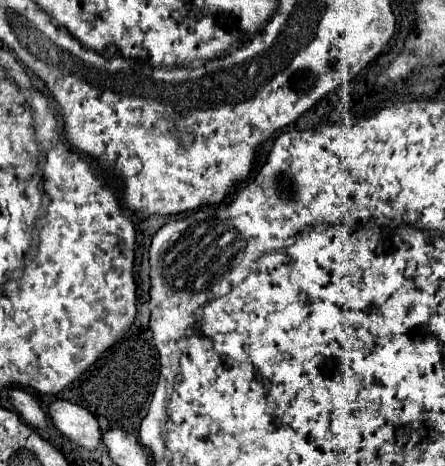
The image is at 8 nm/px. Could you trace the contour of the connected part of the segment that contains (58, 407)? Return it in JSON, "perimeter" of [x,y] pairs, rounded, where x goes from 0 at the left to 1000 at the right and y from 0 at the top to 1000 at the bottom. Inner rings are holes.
{"perimeter":[[[121,856],[108,869],[108,891],[121,916],[171,955],[189,964],[216,964],[229,951],[225,912],[193,873],[144,856]]]}

